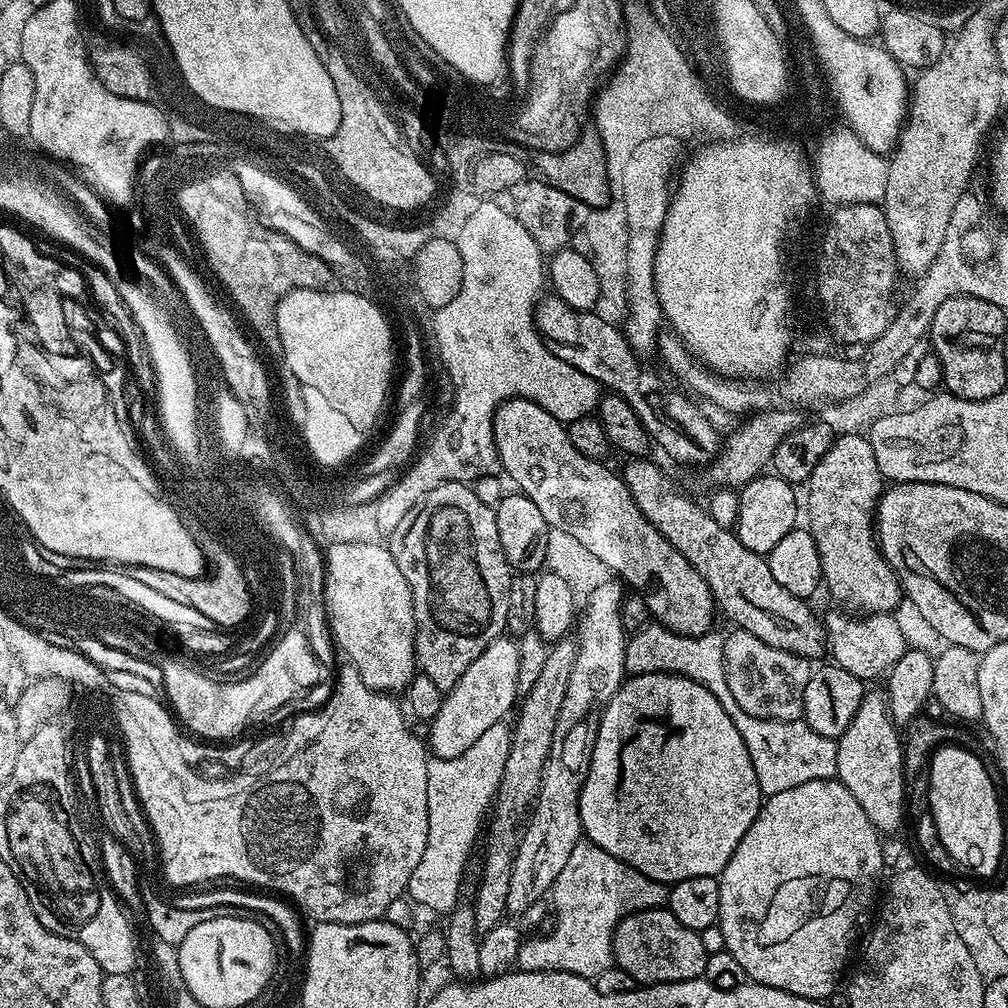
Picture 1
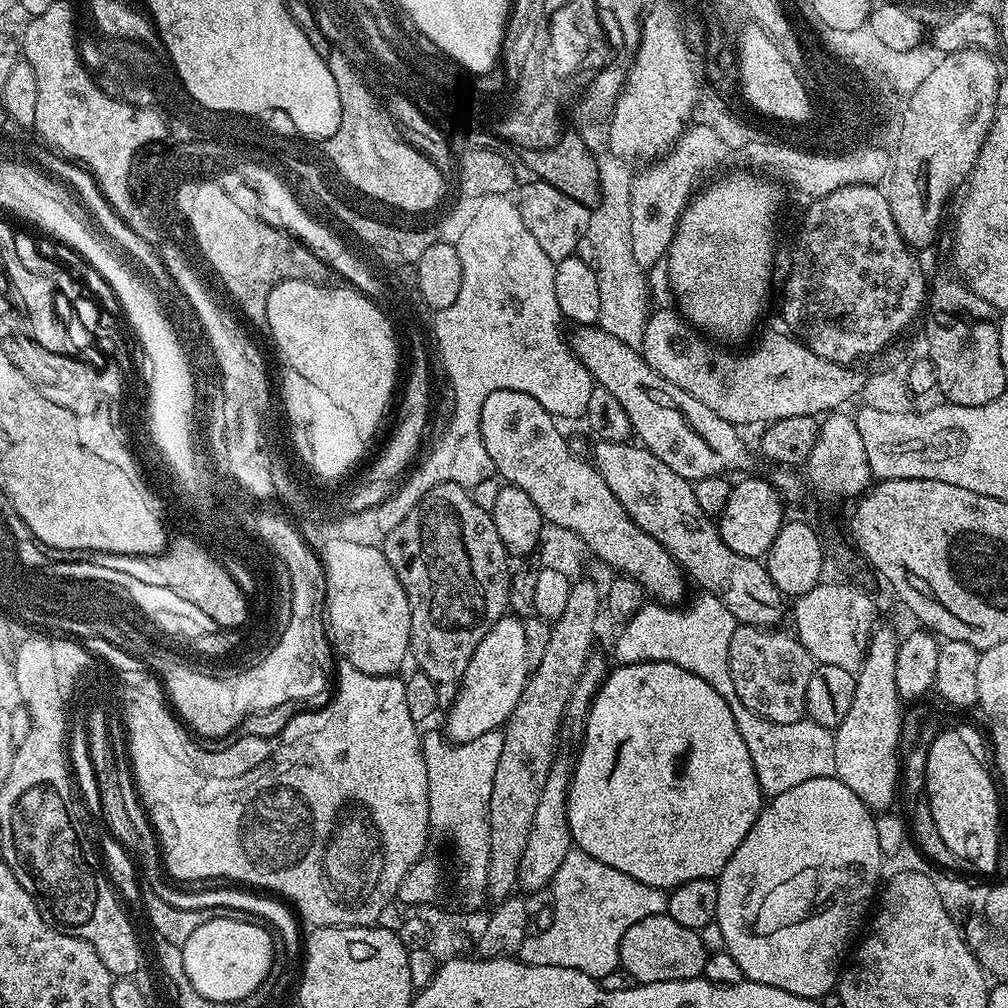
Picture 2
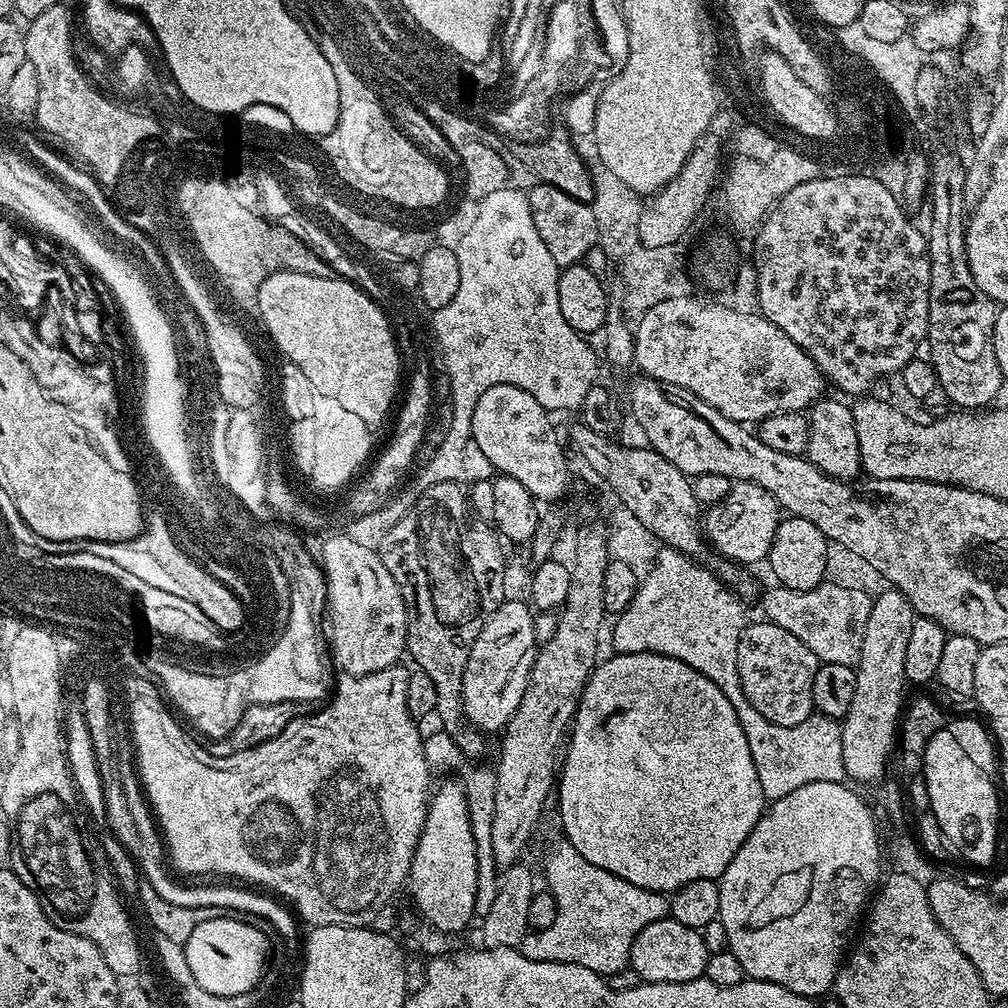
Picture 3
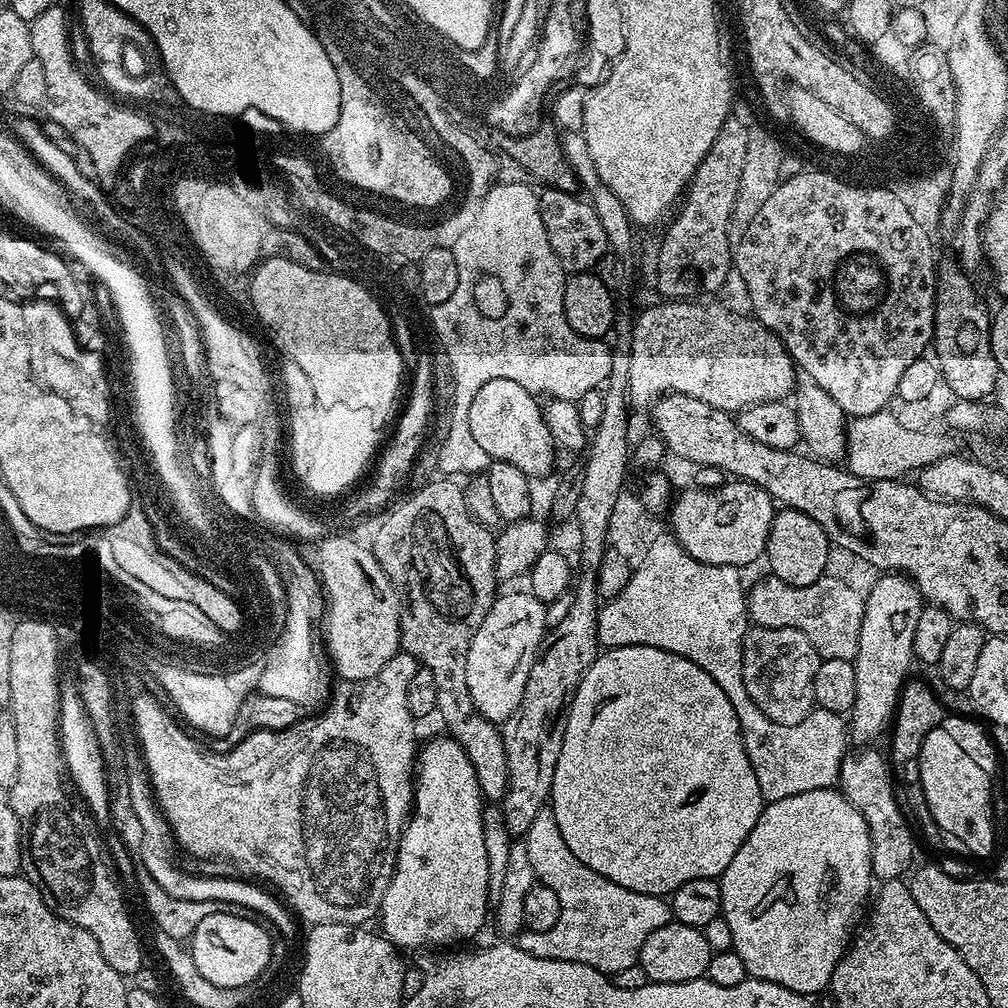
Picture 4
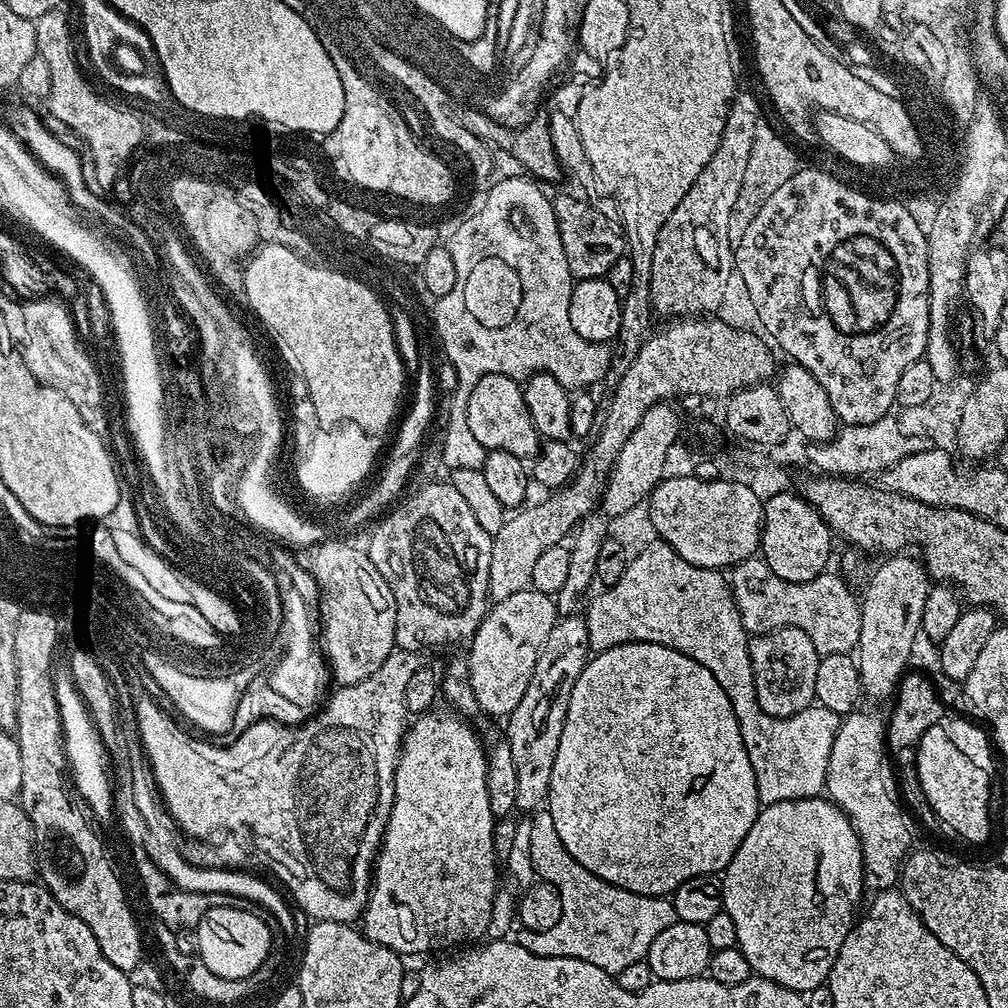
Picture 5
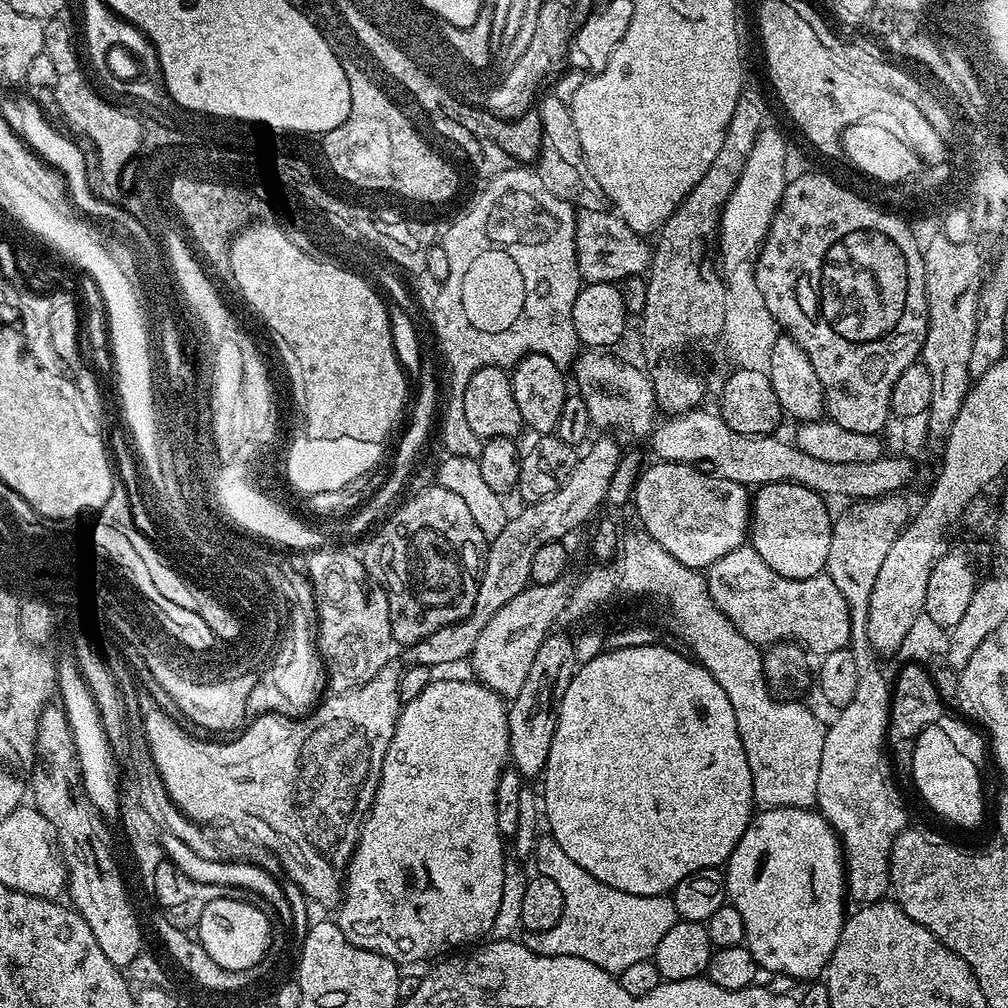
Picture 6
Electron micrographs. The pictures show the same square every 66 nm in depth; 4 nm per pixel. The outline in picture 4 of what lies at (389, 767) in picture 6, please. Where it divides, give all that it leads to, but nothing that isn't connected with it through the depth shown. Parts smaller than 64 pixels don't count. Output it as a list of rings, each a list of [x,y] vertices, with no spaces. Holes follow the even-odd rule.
[[[447,734],[421,747],[414,769],[414,795],[412,811],[400,845],[396,851],[396,868],[392,871],[390,886],[380,903],[379,927],[391,944],[401,950],[420,948],[423,944],[456,944],[468,940],[480,932],[484,919],[489,919],[490,903],[487,888],[487,852],[483,837],[485,801],[480,795],[478,778],[470,758],[458,746],[458,742]]]

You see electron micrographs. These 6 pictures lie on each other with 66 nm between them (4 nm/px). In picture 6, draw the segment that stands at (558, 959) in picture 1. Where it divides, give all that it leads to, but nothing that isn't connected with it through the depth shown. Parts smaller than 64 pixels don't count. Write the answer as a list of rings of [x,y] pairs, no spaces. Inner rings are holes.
[[[537,839],[535,860],[535,871],[553,879],[565,898],[565,910],[553,929],[544,933],[529,932],[523,937],[522,943],[537,956],[586,958],[586,962],[594,962],[602,970],[619,974],[634,962],[653,959],[658,942],[662,942],[666,930],[677,922],[676,907],[667,895],[639,896],[614,890],[614,886],[606,886],[594,874],[582,870],[556,840]]]

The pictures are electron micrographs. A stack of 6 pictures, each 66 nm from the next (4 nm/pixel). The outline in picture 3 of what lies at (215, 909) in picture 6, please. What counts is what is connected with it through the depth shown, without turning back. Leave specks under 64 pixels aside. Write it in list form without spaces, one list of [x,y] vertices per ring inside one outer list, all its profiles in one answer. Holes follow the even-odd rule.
[[[230,918],[202,922],[183,946],[190,974],[194,974],[194,982],[198,982],[202,990],[210,990],[210,994],[233,996],[250,992],[261,983],[269,963],[270,942],[267,938],[254,926],[246,922],[234,922]]]

